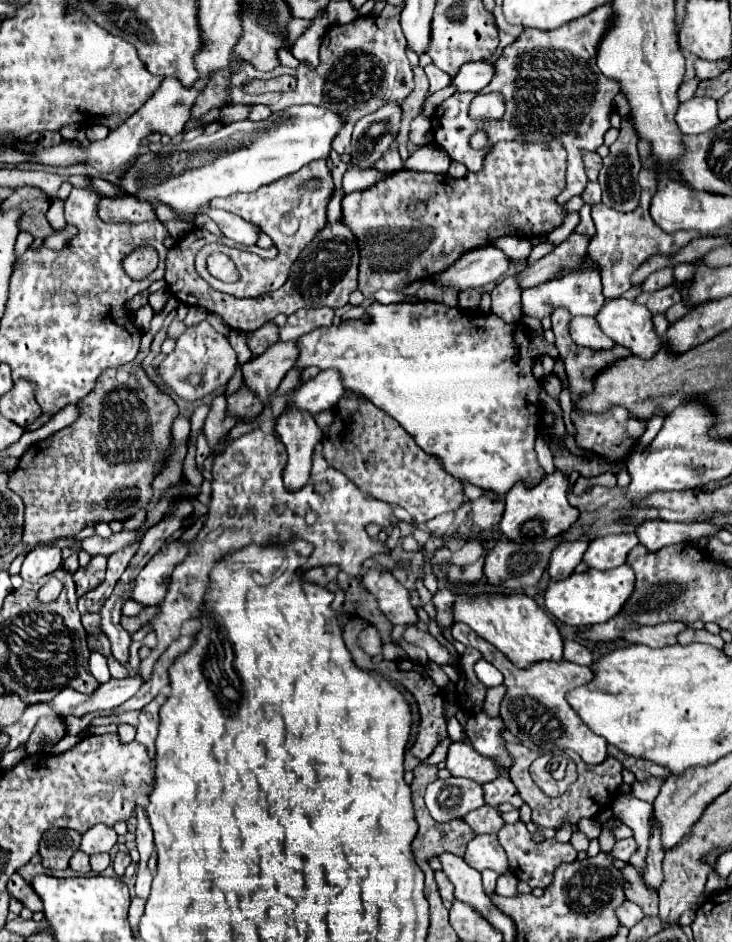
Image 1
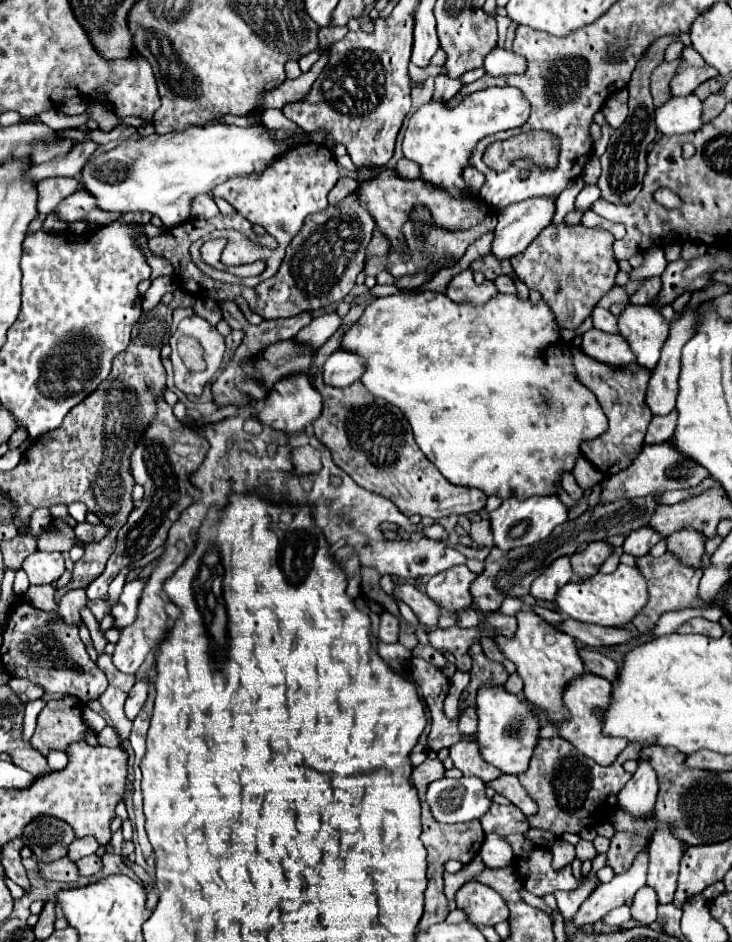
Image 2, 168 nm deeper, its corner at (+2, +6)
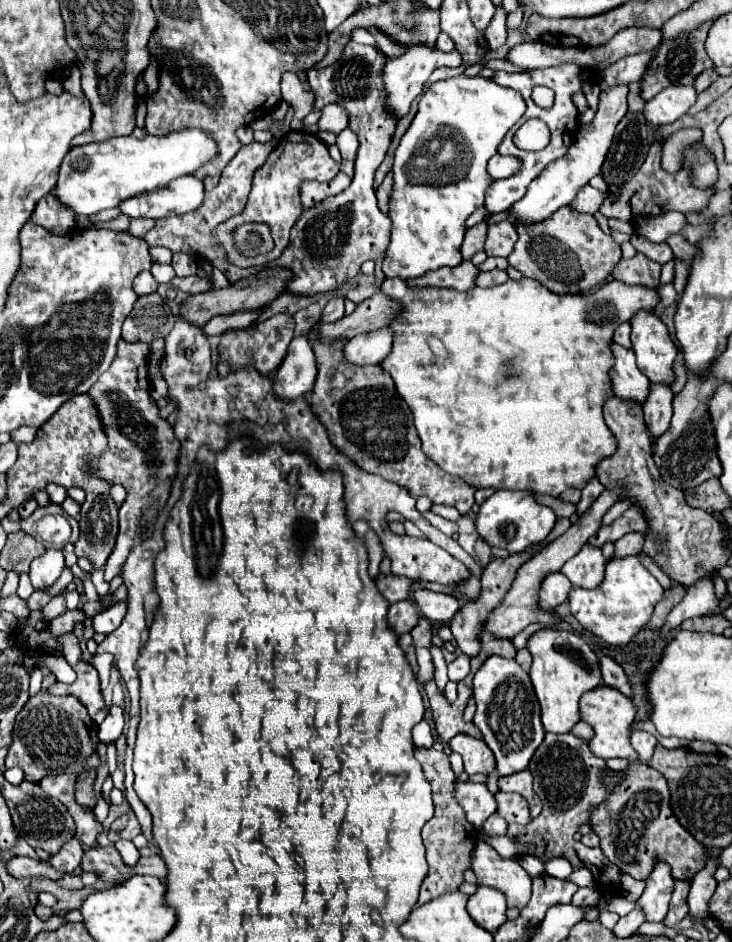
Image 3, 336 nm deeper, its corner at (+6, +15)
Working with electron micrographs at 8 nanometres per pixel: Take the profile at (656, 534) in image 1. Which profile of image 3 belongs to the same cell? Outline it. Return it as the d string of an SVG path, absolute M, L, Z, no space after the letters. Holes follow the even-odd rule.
M630 533L622 539L618 539L614 543L616 551L614 551L614 557L626 557L626 555L636 555L642 551L642 545L644 545L644 533Z

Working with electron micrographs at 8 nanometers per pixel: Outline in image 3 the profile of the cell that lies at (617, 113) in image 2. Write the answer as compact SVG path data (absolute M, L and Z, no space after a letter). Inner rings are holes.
M614 85L610 89L600 91L600 103L598 103L596 117L592 119L592 123L580 127L578 137L574 139L574 145L570 145L566 157L554 161L554 165L548 165L530 183L526 195L520 201L516 201L514 205L510 205L508 215L514 219L512 221L514 225L526 225L528 227L528 225L534 225L534 223L540 223L540 221L548 219L554 211L558 211L564 205L568 205L576 197L576 193L578 193L578 189L582 185L586 185L594 175L600 173L600 167L602 167L602 161L604 161L604 157L608 153L614 129L616 129L618 121L628 111L626 95L628 95L628 85Z

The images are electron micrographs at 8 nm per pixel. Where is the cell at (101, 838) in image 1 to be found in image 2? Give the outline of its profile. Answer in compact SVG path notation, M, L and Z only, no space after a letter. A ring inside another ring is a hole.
M76 838L68 848L70 862L78 862L84 856L90 856L98 850L98 842L94 838Z

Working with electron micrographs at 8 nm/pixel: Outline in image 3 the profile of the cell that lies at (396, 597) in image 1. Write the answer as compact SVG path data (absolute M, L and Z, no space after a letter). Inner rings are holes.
M424 587L414 591L414 601L420 613L428 621L436 621L436 623L448 623L450 617L454 617L454 613L460 609L460 603L456 597L446 593L436 593Z

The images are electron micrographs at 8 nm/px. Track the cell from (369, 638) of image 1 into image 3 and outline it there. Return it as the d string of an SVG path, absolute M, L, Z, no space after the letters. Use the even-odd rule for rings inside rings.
M404 599L404 601L392 603L388 607L388 617L386 619L388 619L390 629L396 635L402 635L402 633L408 633L416 625L416 621L420 619L420 613L410 599Z

